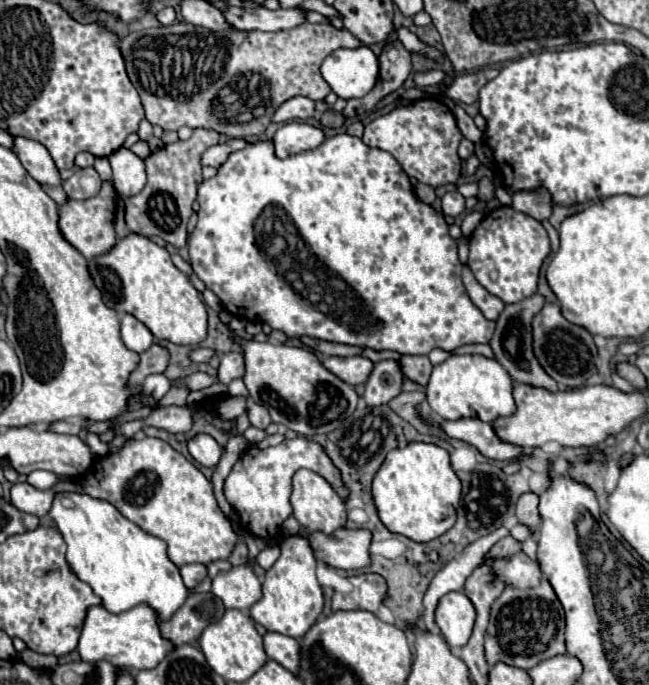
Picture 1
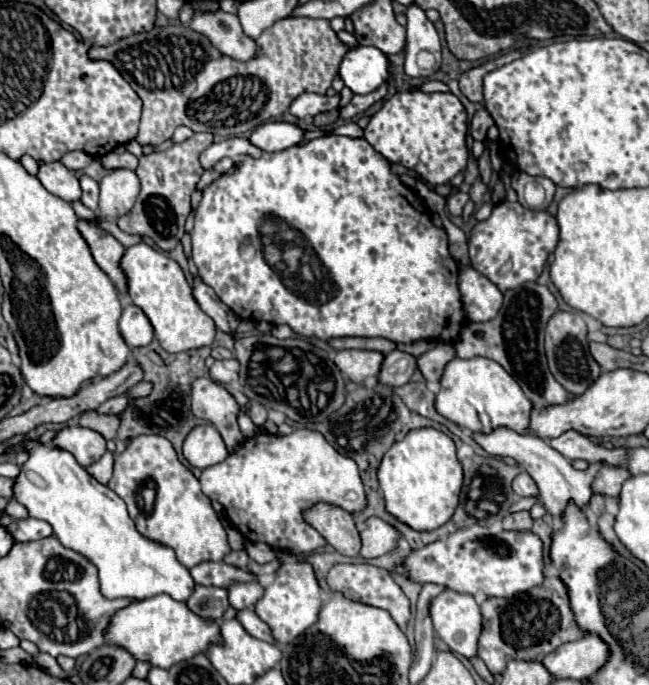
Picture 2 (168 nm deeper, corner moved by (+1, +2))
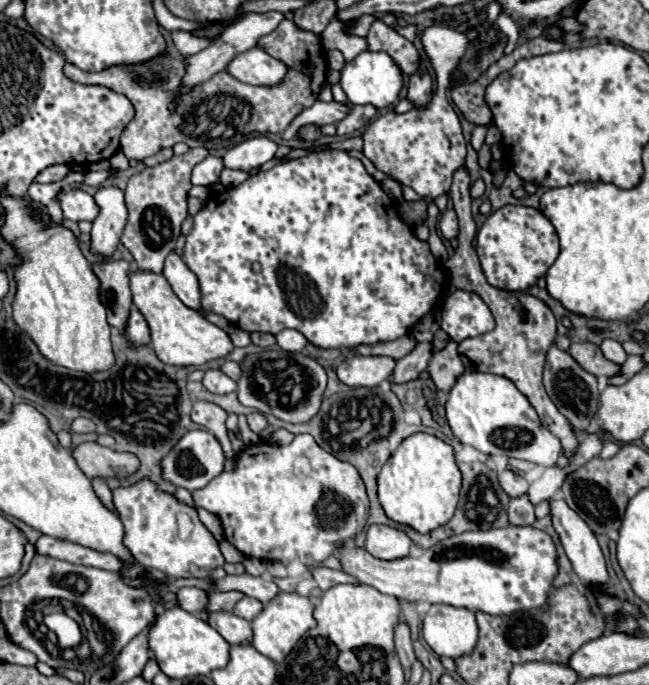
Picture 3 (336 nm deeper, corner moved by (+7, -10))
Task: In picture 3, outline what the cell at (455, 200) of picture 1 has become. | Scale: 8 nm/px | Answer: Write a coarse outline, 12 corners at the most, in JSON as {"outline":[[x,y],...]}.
{"outline":[[454,210],[440,218],[440,232],[446,240],[458,236],[458,218]]}

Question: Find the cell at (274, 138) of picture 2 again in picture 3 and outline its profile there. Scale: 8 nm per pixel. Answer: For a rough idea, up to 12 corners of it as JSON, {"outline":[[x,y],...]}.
{"outline":[[248,138],[222,156],[224,168],[258,168],[278,146]]}

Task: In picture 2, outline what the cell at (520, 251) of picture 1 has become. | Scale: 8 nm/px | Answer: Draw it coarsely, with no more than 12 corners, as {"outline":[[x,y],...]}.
{"outline":[[494,206],[470,264],[500,292],[536,282],[558,244],[548,212]]}

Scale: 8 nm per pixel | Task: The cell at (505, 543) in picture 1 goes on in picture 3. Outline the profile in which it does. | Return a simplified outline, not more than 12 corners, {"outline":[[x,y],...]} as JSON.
{"outline":[[528,494],[510,500],[510,524],[532,526],[534,506]]}

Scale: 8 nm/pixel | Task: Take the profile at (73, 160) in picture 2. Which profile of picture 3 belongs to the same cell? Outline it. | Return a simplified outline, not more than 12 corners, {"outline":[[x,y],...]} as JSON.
{"outline":[[48,166],[36,176],[40,184],[64,178],[68,166]]}

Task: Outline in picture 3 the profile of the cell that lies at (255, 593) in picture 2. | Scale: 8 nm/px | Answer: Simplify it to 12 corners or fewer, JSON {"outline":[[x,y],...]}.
{"outline":[[244,596],[234,614],[250,622],[262,612],[260,600]]}

